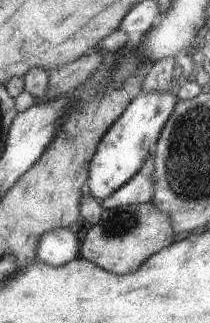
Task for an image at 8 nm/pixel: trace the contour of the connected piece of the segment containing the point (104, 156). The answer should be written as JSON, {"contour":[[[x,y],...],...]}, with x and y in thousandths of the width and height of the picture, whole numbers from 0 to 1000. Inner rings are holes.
{"contour":[[[705,276],[700,285],[652,294],[595,331],[595,344],[510,396],[462,443],[452,474],[419,498],[414,554],[400,576],[410,594],[462,628],[481,632],[505,610],[519,610],[538,591],[567,585],[595,560],[624,554],[662,529],[662,517],[681,511],[690,486],[724,461],[719,449],[743,443],[786,368],[805,362],[843,313],[852,307],[795,282]]]}

